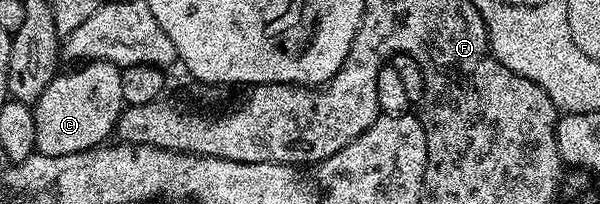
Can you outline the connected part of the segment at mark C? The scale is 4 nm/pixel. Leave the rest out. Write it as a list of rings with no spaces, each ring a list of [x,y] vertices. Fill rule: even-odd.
[[[91,59],[82,62],[76,69],[54,75],[51,85],[43,89],[43,93],[32,104],[33,116],[35,117],[35,145],[36,154],[47,157],[63,157],[67,153],[79,153],[89,151],[92,147],[102,146],[106,142],[108,135],[114,134],[117,119],[121,116],[123,108],[126,106],[123,101],[123,89],[121,88],[119,77],[121,68],[107,61]]]

